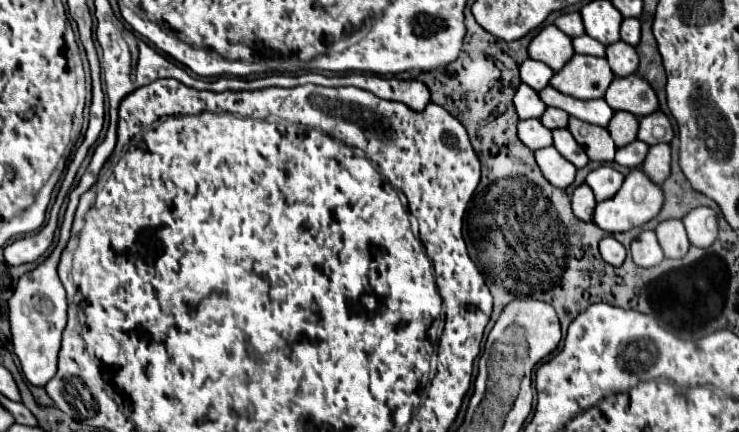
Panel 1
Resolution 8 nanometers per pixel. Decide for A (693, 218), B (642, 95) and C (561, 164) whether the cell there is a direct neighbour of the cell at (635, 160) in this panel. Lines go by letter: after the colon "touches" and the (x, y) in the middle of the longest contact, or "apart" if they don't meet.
A: apart
B: apart
C: apart

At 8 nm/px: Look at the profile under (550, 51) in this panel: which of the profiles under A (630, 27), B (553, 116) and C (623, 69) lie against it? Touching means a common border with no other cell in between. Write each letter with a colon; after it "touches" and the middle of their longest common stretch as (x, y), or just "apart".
A: apart
B: apart
C: apart

